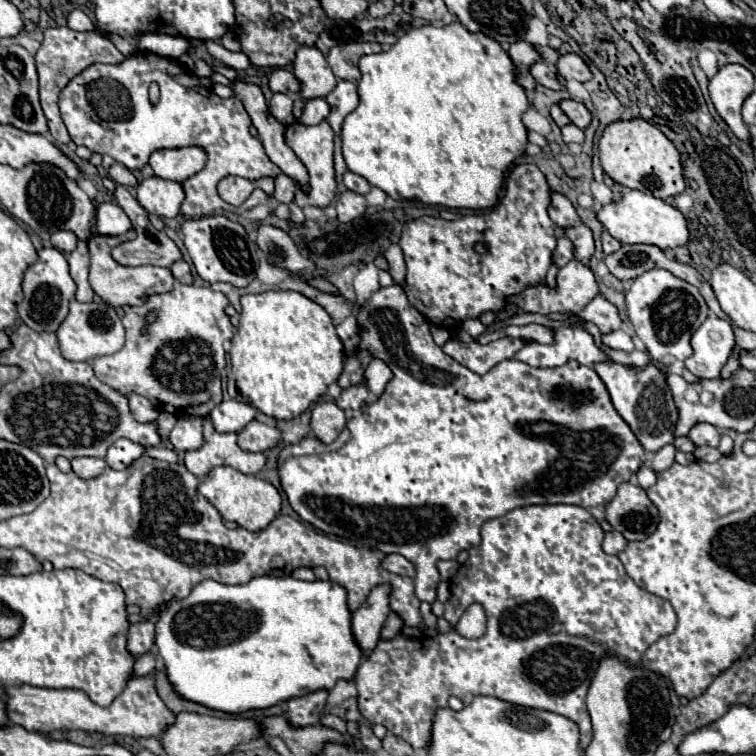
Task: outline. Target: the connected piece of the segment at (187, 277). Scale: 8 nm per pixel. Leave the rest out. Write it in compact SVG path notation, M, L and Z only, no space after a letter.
M178 260L170 266L170 272L174 274L174 278L182 284L190 284L192 282L192 274L190 274L190 266L184 260Z

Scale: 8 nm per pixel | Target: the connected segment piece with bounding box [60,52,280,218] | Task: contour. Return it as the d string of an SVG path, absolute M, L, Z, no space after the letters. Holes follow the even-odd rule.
M136 52L134 56L126 58L122 64L92 64L88 66L84 72L80 72L78 76L74 76L66 88L62 90L60 94L60 112L62 112L62 120L70 132L70 138L76 146L86 146L90 152L98 152L98 154L110 154L116 162L124 164L128 170L136 172L136 170L142 170L148 160L150 160L150 154L154 150L162 150L162 148L184 148L184 146L202 146L206 152L208 152L208 160L206 162L206 168L190 177L182 183L186 198L182 202L182 208L180 212L184 216L208 216L216 210L230 210L230 212L236 212L236 214L242 214L262 202L266 202L266 194L260 190L260 188L254 188L254 192L250 194L250 198L240 206L240 208L234 208L230 206L228 202L224 202L218 192L216 192L216 186L222 178L226 176L240 176L240 178L246 178L250 182L256 182L264 176L278 176L280 174L280 168L270 162L270 158L266 156L264 152L264 146L260 140L256 140L252 134L250 134L250 126L252 126L252 120L248 118L248 112L244 110L242 102L238 98L228 98L228 100L222 100L220 96L216 96L210 88L208 88L208 96L202 96L198 88L186 88L186 86L180 86L168 72L166 72L166 66L164 68L158 68L156 64L156 54L148 54L148 52ZM150 82L158 82L160 86L160 100L158 104L152 104L150 102L150 96L148 96L148 88L150 88ZM98 110L106 110L106 114L128 114L128 118L124 120L102 120Z

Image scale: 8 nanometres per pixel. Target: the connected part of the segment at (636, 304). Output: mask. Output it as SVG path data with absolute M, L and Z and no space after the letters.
M662 268L648 270L632 282L630 290L626 292L626 306L636 336L646 344L654 360L660 360L666 354L686 360L692 354L690 336L708 318L708 306L698 288Z

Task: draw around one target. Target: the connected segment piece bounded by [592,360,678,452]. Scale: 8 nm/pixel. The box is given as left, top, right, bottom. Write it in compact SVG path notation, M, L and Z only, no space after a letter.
M610 360L596 362L592 364L596 374L602 378L606 384L612 404L618 410L618 414L628 422L640 444L644 446L646 452L658 452L666 444L674 444L674 428L678 422L678 408L674 404L672 392L666 382L666 374L654 366L648 364L644 368L638 366L626 366L626 364L616 364Z

